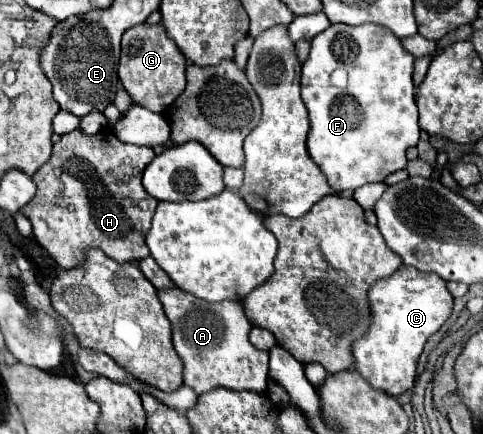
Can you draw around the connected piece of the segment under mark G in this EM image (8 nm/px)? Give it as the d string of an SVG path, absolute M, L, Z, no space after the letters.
M140 24L126 30L122 36L118 76L134 104L144 106L152 112L162 112L182 94L186 86L186 58L174 44L174 40L168 38L166 28L162 24L156 26Z

